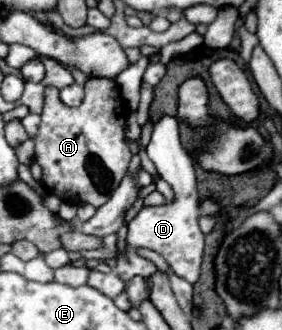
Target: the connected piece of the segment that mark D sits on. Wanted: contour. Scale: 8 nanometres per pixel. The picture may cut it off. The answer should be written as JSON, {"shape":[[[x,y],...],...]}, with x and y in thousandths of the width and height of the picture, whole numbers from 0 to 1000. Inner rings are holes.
{"shape":[[[578,352],[543,382],[543,412],[521,442],[521,467],[557,503],[564,533],[599,552],[599,564],[621,582],[621,612],[571,624],[511,624],[500,642],[457,673],[457,709],[450,739],[521,739],[521,752],[550,764],[578,764],[578,782],[599,794],[613,824],[677,861],[706,848],[713,824],[713,788],[720,788],[720,752],[727,721],[706,697],[699,661],[706,648],[706,594],[699,594],[699,552],[691,552],[691,509],[670,479],[670,467],[649,455],[635,430],[635,388],[628,364],[606,352]]]}

